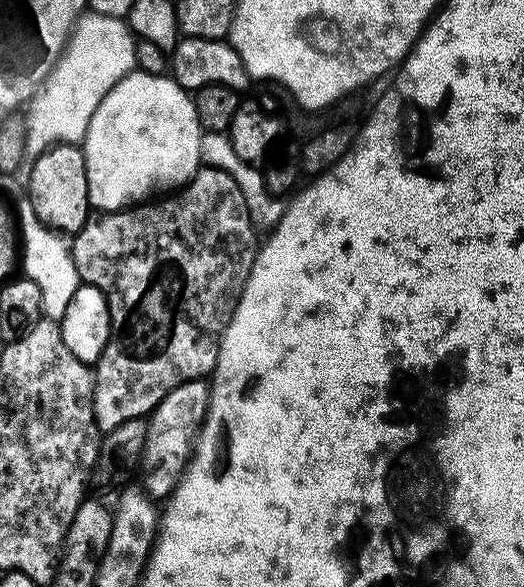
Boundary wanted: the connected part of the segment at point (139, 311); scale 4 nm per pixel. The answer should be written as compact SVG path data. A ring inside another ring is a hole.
M201 165L194 173L193 178L180 189L153 200L155 200L154 203L141 201L136 205L126 206L122 210L90 214L83 229L75 232L71 239L71 250L78 280L90 287L100 287L105 294L105 300L109 302L109 340L100 359L95 364L97 380L93 390L95 421L97 428L103 433L111 429L119 429L119 425L123 425L123 421L148 416L159 405L159 401L163 401L163 397L167 397L167 393L171 393L171 389L192 379L205 379L212 376L221 348L221 334L225 332L225 327L233 316L233 310L241 299L259 250L259 235L247 213L247 200L243 197L243 189L239 189L235 177L231 177L231 173L227 173L223 169Z

